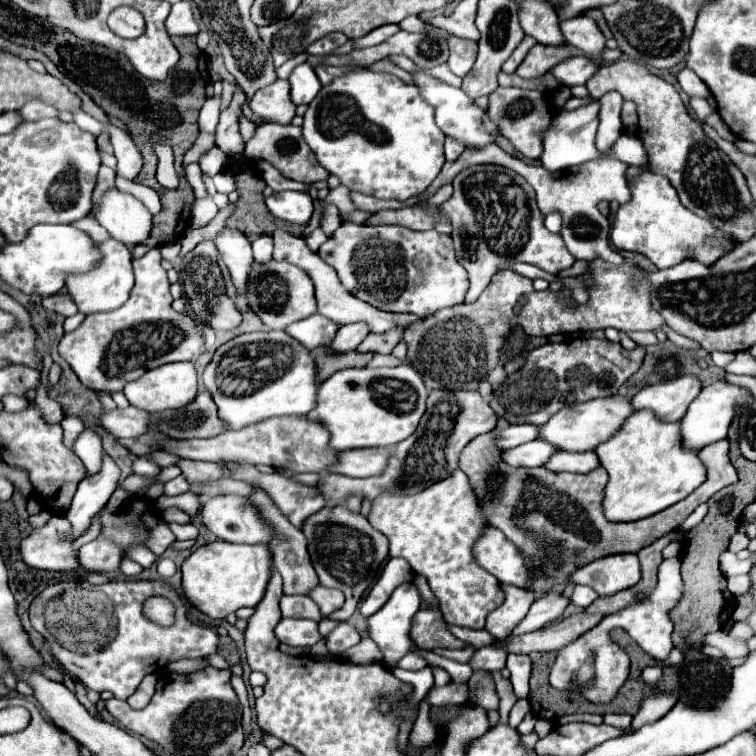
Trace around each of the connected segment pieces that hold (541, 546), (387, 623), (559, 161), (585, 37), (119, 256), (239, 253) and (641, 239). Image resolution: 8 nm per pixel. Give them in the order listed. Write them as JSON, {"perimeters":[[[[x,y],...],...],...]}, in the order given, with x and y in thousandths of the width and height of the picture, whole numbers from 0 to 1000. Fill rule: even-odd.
{"perimeters":[[[[655,571],[626,579],[610,598],[607,619],[618,627],[647,696],[660,698],[692,730],[700,754],[708,759],[708,780],[726,778],[729,772],[747,767],[763,751],[763,746],[774,749],[808,733],[843,733],[869,712],[896,701],[903,688],[946,651],[975,638],[972,619],[962,603],[962,579],[943,585],[925,595],[925,606],[935,616],[935,635],[930,643],[917,648],[903,664],[888,669],[888,675],[866,680],[866,685],[816,693],[798,683],[795,661],[798,646],[803,640],[803,624],[795,616],[776,627],[729,627],[721,619],[676,619],[663,611],[663,595],[652,587],[652,577]],[[726,749],[729,757],[724,754]]],[[[530,772],[515,791],[515,796],[509,796],[509,802],[504,807],[499,807],[493,815],[485,817],[485,836],[488,844],[501,854],[501,860],[507,862],[507,870],[512,878],[522,878],[525,873],[530,873],[536,865],[546,862],[546,849],[541,844],[541,831],[544,831],[544,817],[549,815],[549,810],[557,802],[557,791],[554,783],[546,772]]],[[[782,135],[776,140],[769,140],[763,146],[739,146],[734,151],[734,161],[718,180],[718,204],[716,217],[726,228],[737,228],[745,222],[755,222],[761,217],[774,217],[779,212],[792,212],[795,201],[787,196],[786,184],[780,184],[780,173],[786,173],[786,165],[792,164],[791,159],[792,135]]],[[[763,21],[755,26],[747,26],[742,32],[742,42],[747,50],[747,58],[755,58],[766,66],[771,66],[771,71],[784,79],[790,87],[795,87],[798,77],[798,66],[800,66],[800,48],[792,40],[792,34],[787,32],[787,26],[782,26],[779,21]]],[[[155,317],[126,320],[126,328],[136,336],[136,341],[131,344],[131,352],[126,352],[126,357],[118,357],[110,362],[91,362],[86,368],[86,381],[94,389],[107,415],[126,415],[126,413],[142,413],[142,410],[157,407],[171,394],[171,386],[176,378],[171,328]]],[[[295,302],[287,315],[284,325],[303,354],[308,378],[313,381],[316,392],[327,389],[327,368],[335,352],[335,336],[332,336],[332,320],[316,307],[316,304],[303,304]]],[[[853,228],[845,233],[837,246],[832,246],[837,262],[835,267],[819,272],[813,296],[808,302],[808,320],[819,331],[832,331],[832,333],[845,333],[856,339],[872,357],[896,352],[898,347],[909,344],[909,336],[914,336],[914,344],[940,349],[948,347],[956,336],[964,336],[972,325],[940,325],[940,315],[946,315],[948,302],[940,299],[933,288],[919,286],[914,278],[903,275],[896,251],[877,235],[874,230]]]]}

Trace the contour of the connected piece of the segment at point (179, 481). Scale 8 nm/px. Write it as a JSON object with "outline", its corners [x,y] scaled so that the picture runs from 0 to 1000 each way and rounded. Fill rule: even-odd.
{"outline":[[[234,630],[234,632],[224,635],[216,646],[218,646],[218,656],[234,656],[239,651],[247,651],[250,640],[247,640],[247,635],[242,630]]]}

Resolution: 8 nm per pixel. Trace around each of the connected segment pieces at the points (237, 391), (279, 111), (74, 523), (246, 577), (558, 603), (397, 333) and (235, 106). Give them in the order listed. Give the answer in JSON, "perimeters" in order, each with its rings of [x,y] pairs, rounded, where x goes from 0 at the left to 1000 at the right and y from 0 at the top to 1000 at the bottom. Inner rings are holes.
{"perimeters":[[[[332,439],[292,455],[271,484],[269,508],[287,534],[300,569],[319,569],[361,550],[403,550],[417,540],[417,479],[393,450],[377,439]]],[[[364,106],[358,114],[340,119],[337,127],[329,132],[329,140],[337,153],[366,164],[382,164],[393,143],[382,130],[380,106]]],[[[136,601],[136,622],[104,638],[94,669],[86,677],[86,685],[94,690],[89,714],[99,714],[118,701],[123,683],[142,667],[142,661],[155,646],[155,638],[157,638],[157,619],[142,601]]],[[[279,717],[261,725],[239,746],[239,775],[242,788],[269,812],[282,820],[295,820],[306,810],[313,810],[324,802],[337,802],[345,796],[353,778],[358,751],[358,730],[348,720],[306,720],[306,717]]],[[[726,786],[724,791],[718,794],[710,794],[702,807],[697,810],[697,815],[687,823],[687,828],[681,828],[681,833],[673,839],[673,844],[679,841],[687,841],[687,839],[700,839],[700,836],[708,836],[713,831],[718,831],[721,825],[737,820],[747,802],[753,799],[753,794],[747,794],[745,788],[737,788],[737,786]]],[[[517,437],[512,442],[488,442],[472,460],[472,466],[496,466],[496,468],[517,468],[522,455],[530,450],[533,437]]],[[[313,118],[303,143],[292,148],[292,159],[287,167],[287,196],[292,196],[298,204],[319,204],[321,201],[324,188],[316,177],[316,153],[319,153],[319,140],[324,135],[324,123],[319,118]]]]}

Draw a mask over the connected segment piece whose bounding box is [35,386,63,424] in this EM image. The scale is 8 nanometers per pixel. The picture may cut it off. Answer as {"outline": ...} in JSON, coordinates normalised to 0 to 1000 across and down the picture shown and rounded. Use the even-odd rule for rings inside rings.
{"outline":[[[57,511],[49,513],[49,529],[46,529],[46,537],[49,542],[54,545],[54,553],[62,558],[62,561],[78,561],[83,556],[83,545],[81,545],[81,537],[67,529],[62,524],[62,516]]]}

